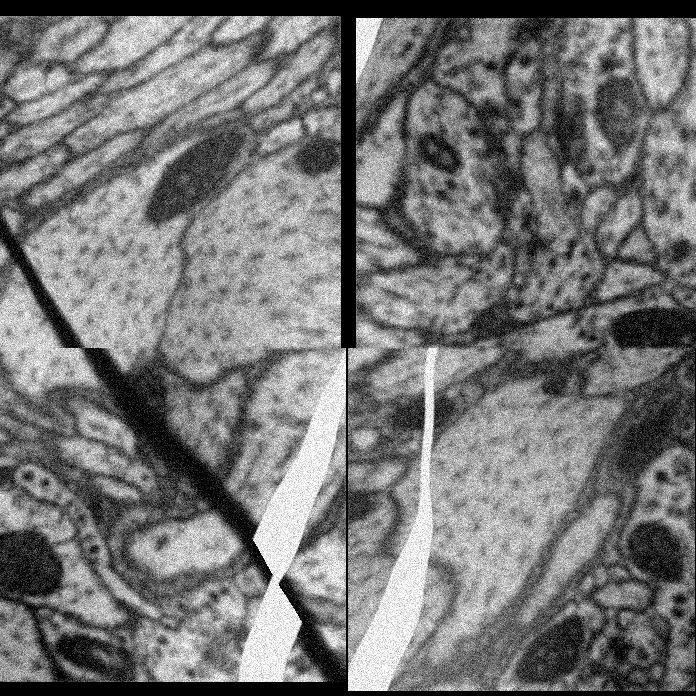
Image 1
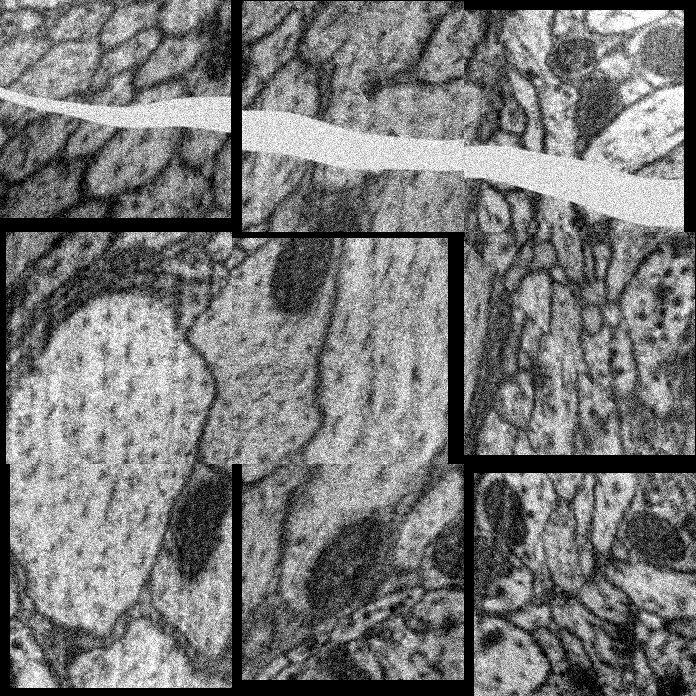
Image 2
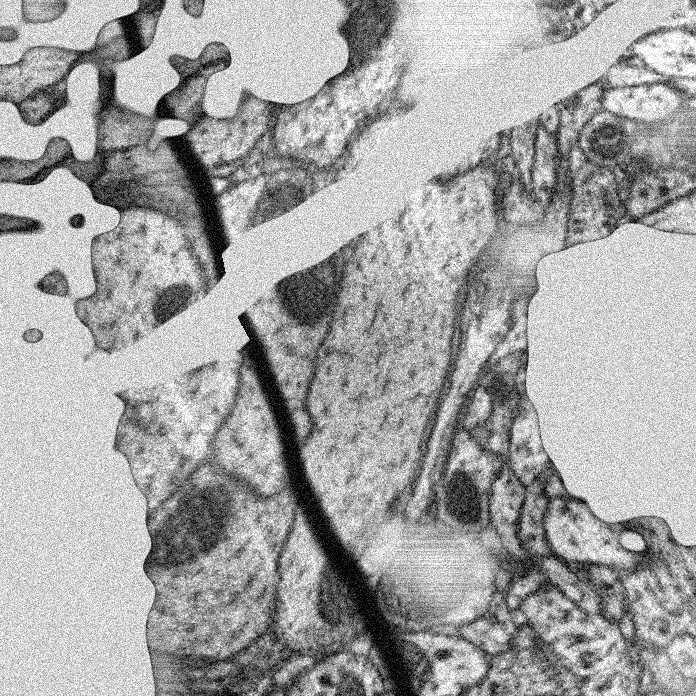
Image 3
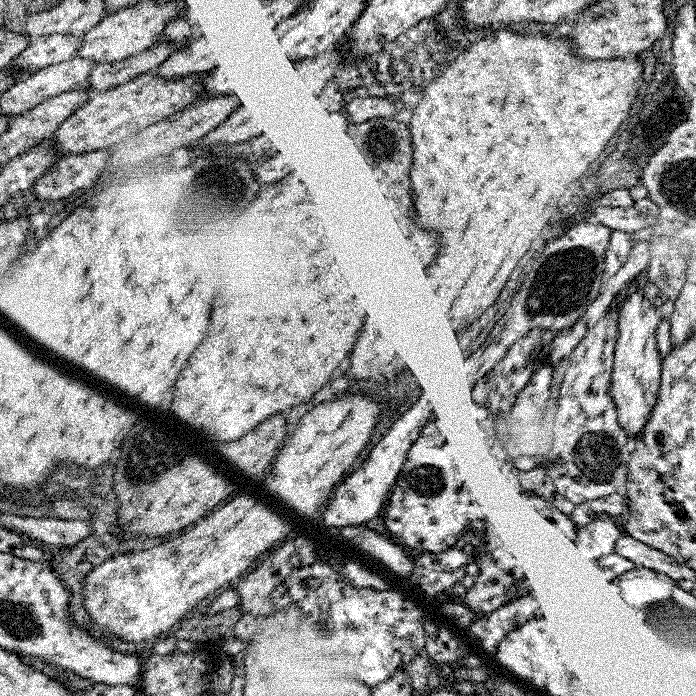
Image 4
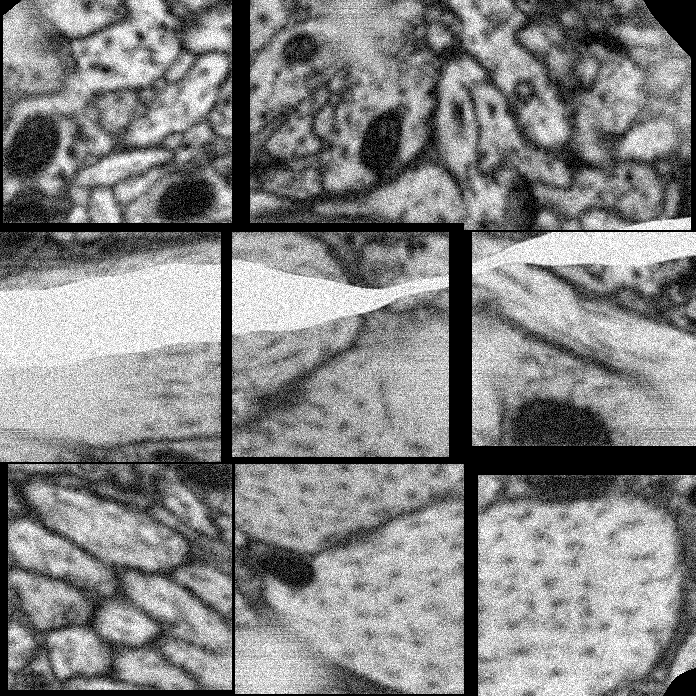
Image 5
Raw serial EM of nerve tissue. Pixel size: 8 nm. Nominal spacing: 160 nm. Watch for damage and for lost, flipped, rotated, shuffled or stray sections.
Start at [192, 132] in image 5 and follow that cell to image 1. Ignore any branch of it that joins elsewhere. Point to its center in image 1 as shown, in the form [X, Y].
[662, 35]

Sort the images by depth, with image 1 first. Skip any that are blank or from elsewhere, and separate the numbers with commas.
1, 4, 5, 2, 3

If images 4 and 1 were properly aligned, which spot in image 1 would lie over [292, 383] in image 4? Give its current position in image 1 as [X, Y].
[234, 353]

